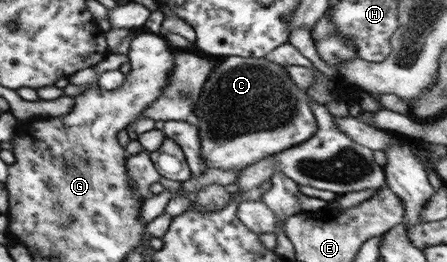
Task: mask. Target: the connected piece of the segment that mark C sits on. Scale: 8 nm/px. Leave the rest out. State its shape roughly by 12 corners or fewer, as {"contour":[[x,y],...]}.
{"contour":[[226,57],[193,117],[209,169],[237,170],[318,124],[283,64]]}

